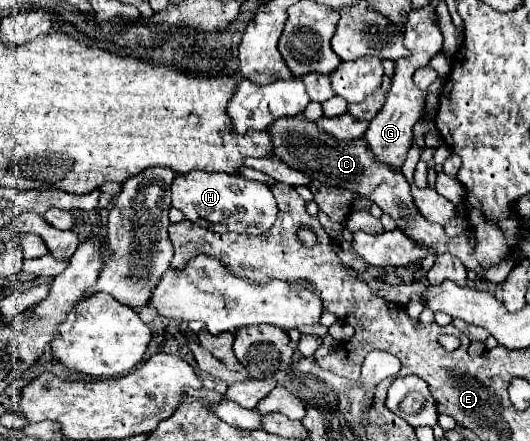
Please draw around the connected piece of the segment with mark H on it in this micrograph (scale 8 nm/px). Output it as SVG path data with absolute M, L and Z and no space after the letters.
M188 172L176 174L172 182L172 206L188 220L204 226L220 226L220 232L238 232L258 236L274 226L278 208L270 188L256 180L246 180L238 174L218 172Z

